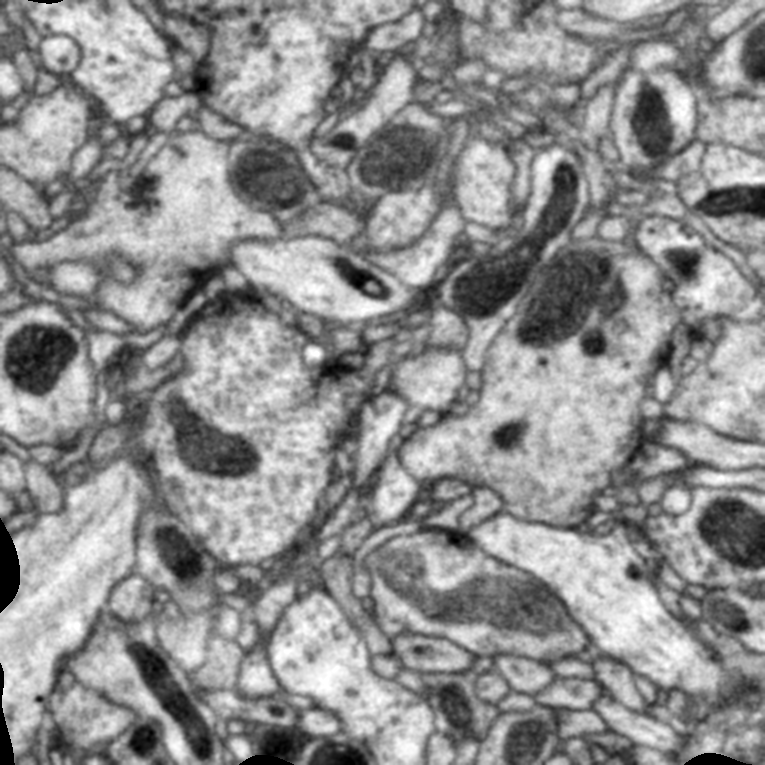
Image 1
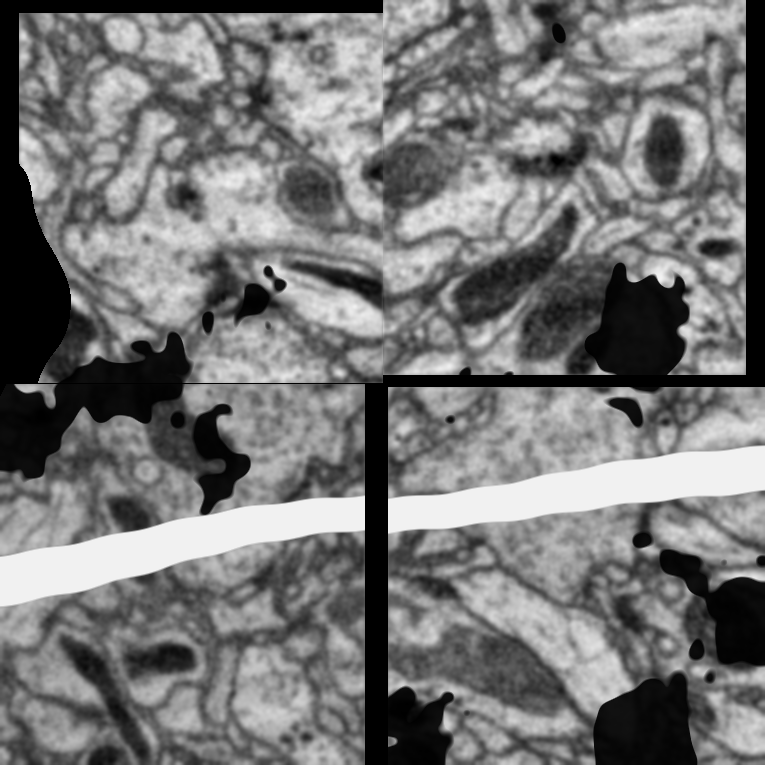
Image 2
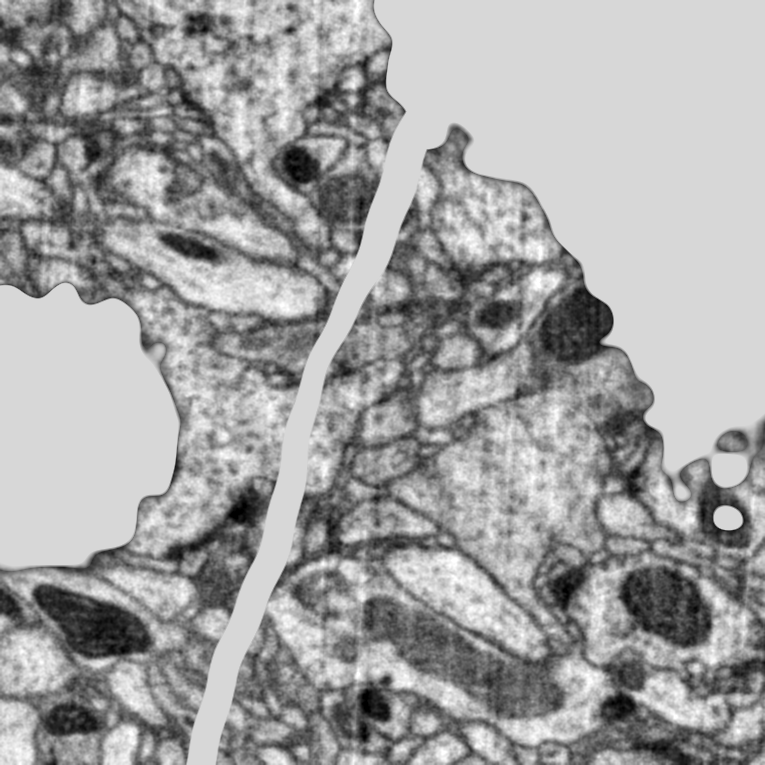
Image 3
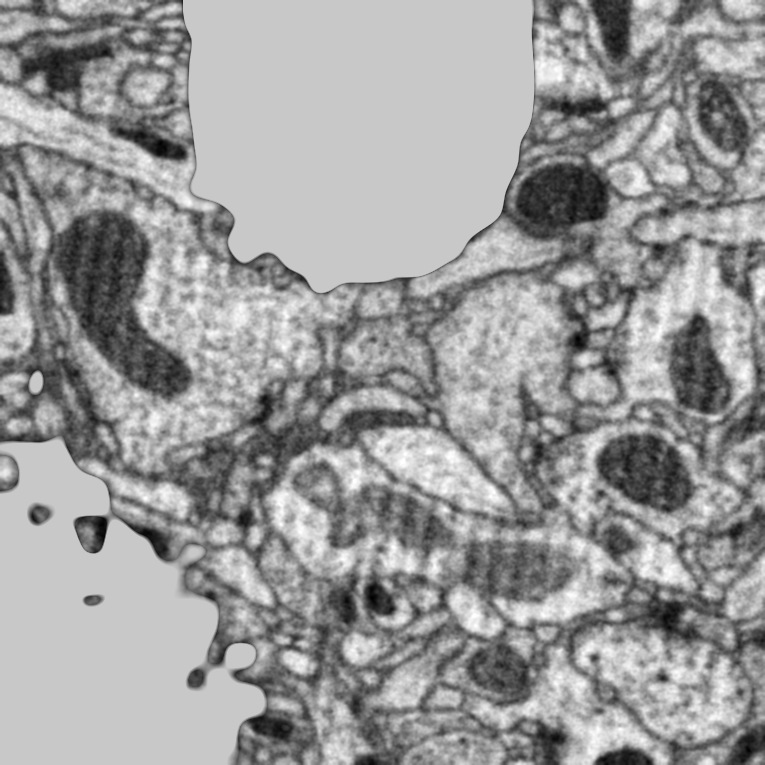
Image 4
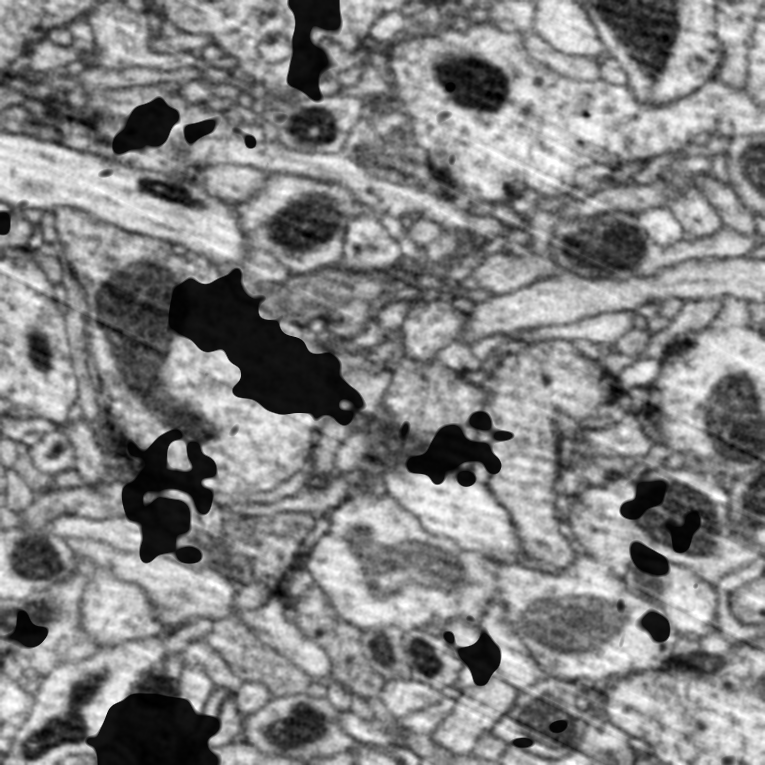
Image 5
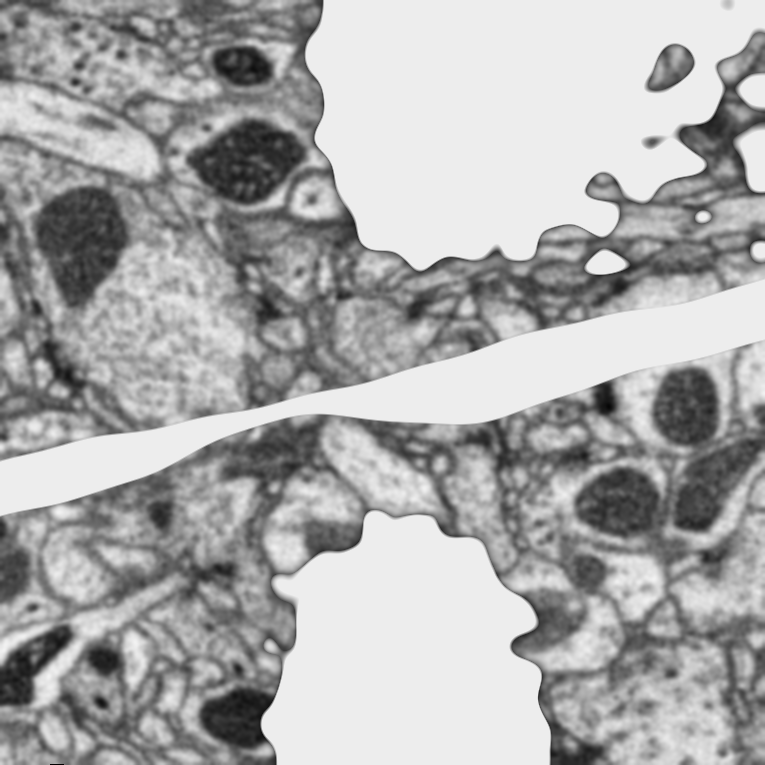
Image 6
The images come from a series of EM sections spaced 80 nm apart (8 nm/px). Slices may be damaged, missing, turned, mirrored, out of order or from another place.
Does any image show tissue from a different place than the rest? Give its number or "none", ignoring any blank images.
none

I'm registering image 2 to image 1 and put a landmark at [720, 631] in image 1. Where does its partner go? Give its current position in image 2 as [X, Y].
[700, 732]

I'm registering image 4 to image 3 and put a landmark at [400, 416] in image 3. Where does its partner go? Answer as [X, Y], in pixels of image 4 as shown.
[381, 304]

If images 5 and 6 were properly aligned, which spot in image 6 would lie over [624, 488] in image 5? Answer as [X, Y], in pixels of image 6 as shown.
[576, 484]

